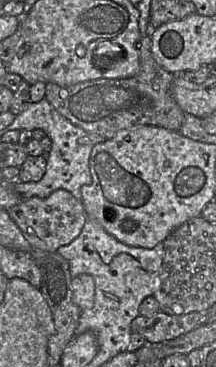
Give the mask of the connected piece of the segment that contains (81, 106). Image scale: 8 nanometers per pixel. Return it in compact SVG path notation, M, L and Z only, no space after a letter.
M150 36L139 41L139 72L124 79L97 79L71 86L46 83L45 98L72 124L86 132L95 133L110 139L123 130L135 126L152 125L178 131L183 123L185 112L177 104L172 94L175 75L164 70L151 52Z

